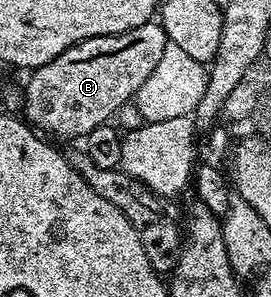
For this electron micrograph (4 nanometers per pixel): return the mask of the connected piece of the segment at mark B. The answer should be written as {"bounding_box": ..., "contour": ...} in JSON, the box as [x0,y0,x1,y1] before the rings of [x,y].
{"bounding_box":[23,22,167,140],"contour":[[[150,22],[135,30],[127,30],[123,34],[91,38],[71,46],[63,54],[51,58],[51,62],[28,73],[29,81],[23,84],[24,119],[38,133],[49,138],[62,136],[65,140],[73,140],[76,136],[88,137],[92,128],[98,128],[100,124],[112,121],[121,109],[134,99],[143,82],[147,81],[158,65],[166,41],[167,37],[160,23]]]}

